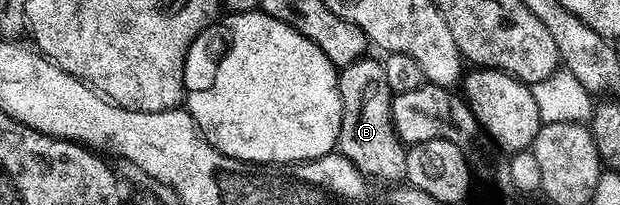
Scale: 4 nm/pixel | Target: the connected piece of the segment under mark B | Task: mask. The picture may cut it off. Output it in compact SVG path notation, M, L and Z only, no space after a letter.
M358 57L339 69L341 130L337 149L363 174L363 177L401 183L405 181L407 174L407 149L397 138L392 126L390 118L392 91L386 80L383 61L379 57L377 59L370 57Z

